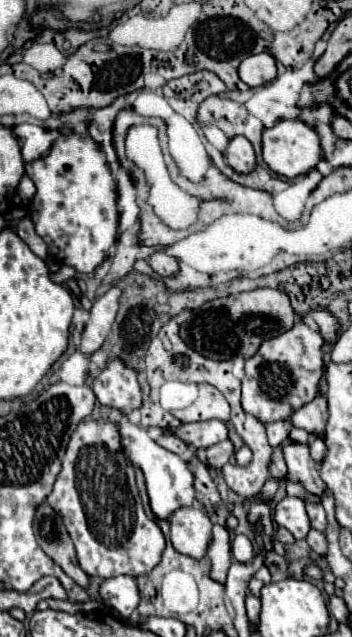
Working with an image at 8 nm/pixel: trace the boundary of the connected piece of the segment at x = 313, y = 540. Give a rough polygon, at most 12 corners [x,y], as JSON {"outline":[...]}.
{"outline":[[311,530],[309,544],[319,556],[327,554],[323,532]]}

